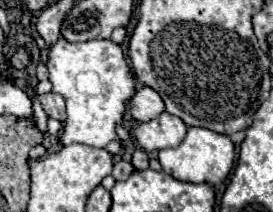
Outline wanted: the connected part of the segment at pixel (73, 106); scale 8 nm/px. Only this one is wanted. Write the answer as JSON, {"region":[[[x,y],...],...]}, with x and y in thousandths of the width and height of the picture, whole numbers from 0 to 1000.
{"region":[[[227,175],[190,212],[183,231],[183,288],[176,288],[176,373],[190,392],[190,439],[212,439],[242,476],[249,561],[234,580],[220,675],[300,675],[330,693],[388,693],[403,665],[425,665],[425,590],[447,571],[462,486],[491,448],[491,363],[469,325],[469,297],[454,288],[447,222],[410,193],[315,193],[315,203],[249,203]]]}

